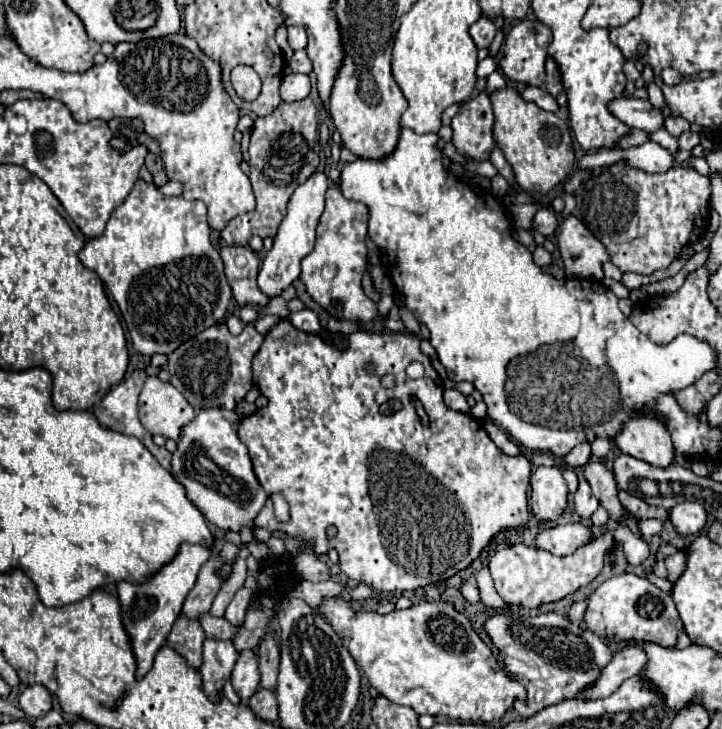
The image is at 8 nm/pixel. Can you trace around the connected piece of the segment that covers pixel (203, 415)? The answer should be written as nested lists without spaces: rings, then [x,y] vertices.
[[[222,407],[200,409],[196,419],[182,429],[182,439],[178,439],[178,449],[172,455],[172,469],[176,473],[176,479],[184,485],[188,499],[200,509],[206,521],[218,527],[220,531],[240,531],[242,525],[254,527],[254,515],[258,515],[258,511],[268,499],[262,487],[258,487],[258,479],[254,479],[248,451],[236,435],[238,423],[240,423],[240,417],[234,411],[228,411]]]

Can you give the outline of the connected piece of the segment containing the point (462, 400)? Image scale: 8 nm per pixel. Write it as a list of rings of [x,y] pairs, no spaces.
[[[446,389],[444,391],[444,399],[446,399],[446,405],[454,411],[460,411],[460,413],[470,413],[470,405],[466,403],[466,397],[456,391],[456,389]]]

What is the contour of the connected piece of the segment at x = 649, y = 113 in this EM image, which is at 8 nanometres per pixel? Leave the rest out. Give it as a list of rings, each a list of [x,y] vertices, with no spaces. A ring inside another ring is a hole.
[[[632,97],[616,99],[614,103],[610,103],[610,111],[628,127],[642,129],[648,133],[654,133],[664,125],[662,111],[652,107],[650,101],[644,99],[632,99]]]

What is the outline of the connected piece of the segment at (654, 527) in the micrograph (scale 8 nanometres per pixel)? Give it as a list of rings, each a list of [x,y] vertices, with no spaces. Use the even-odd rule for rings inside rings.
[[[640,519],[640,521],[638,521],[638,529],[640,529],[640,535],[642,535],[644,539],[650,539],[652,535],[656,535],[656,533],[662,531],[662,521]]]

